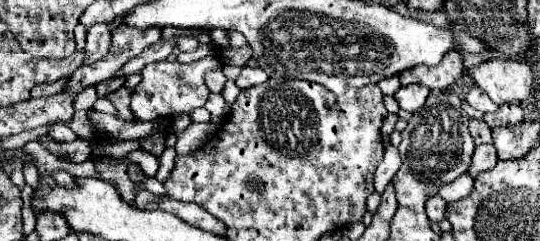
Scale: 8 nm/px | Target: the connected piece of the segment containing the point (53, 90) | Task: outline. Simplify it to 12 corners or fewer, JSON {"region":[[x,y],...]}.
{"region":[[66,77],[48,85],[36,85],[32,98],[49,97],[62,93]]}

